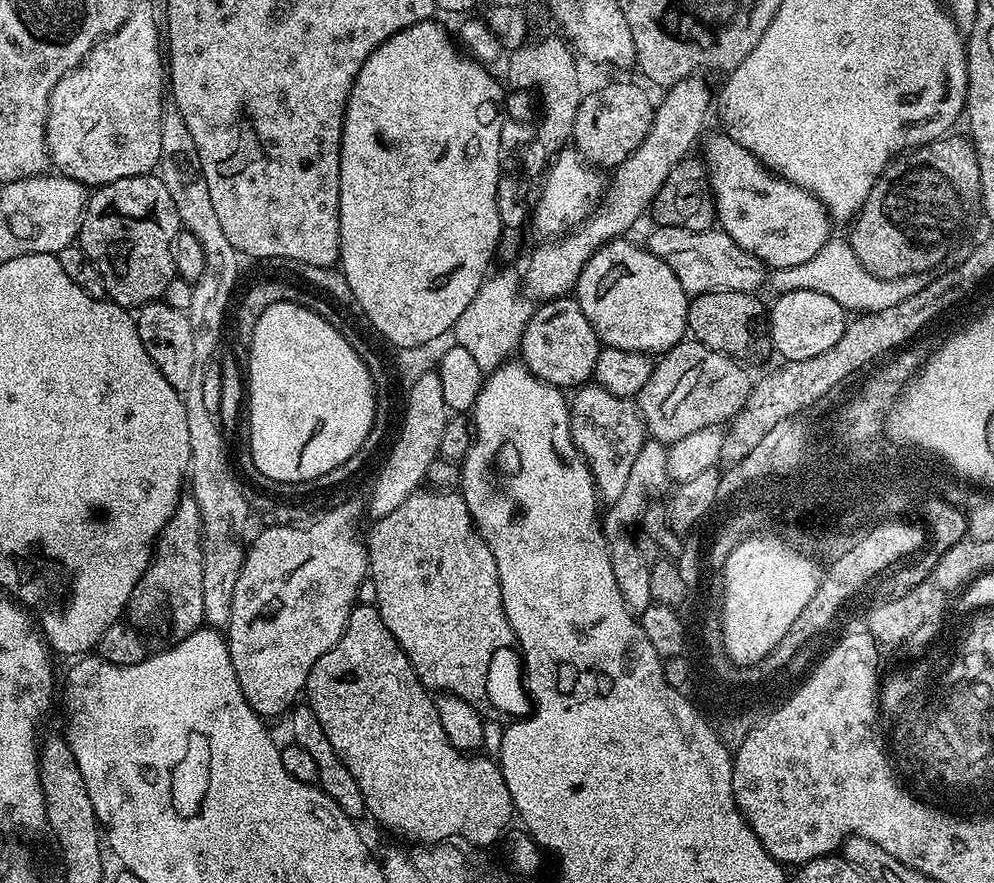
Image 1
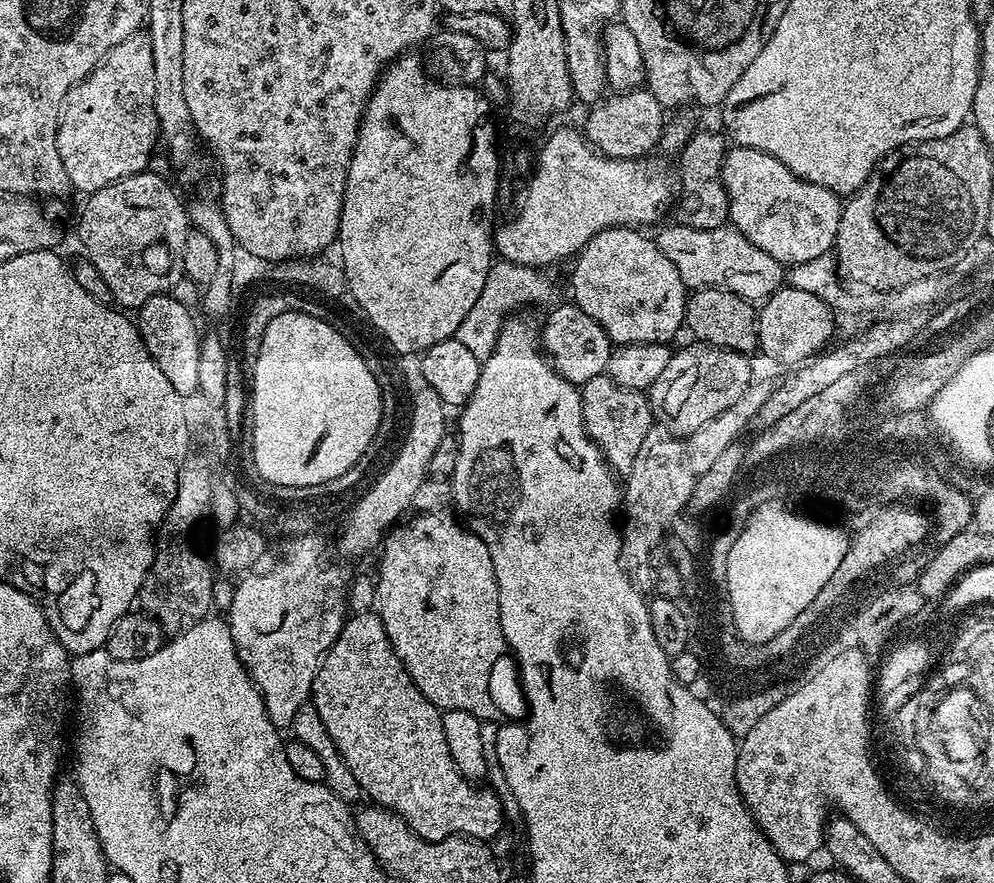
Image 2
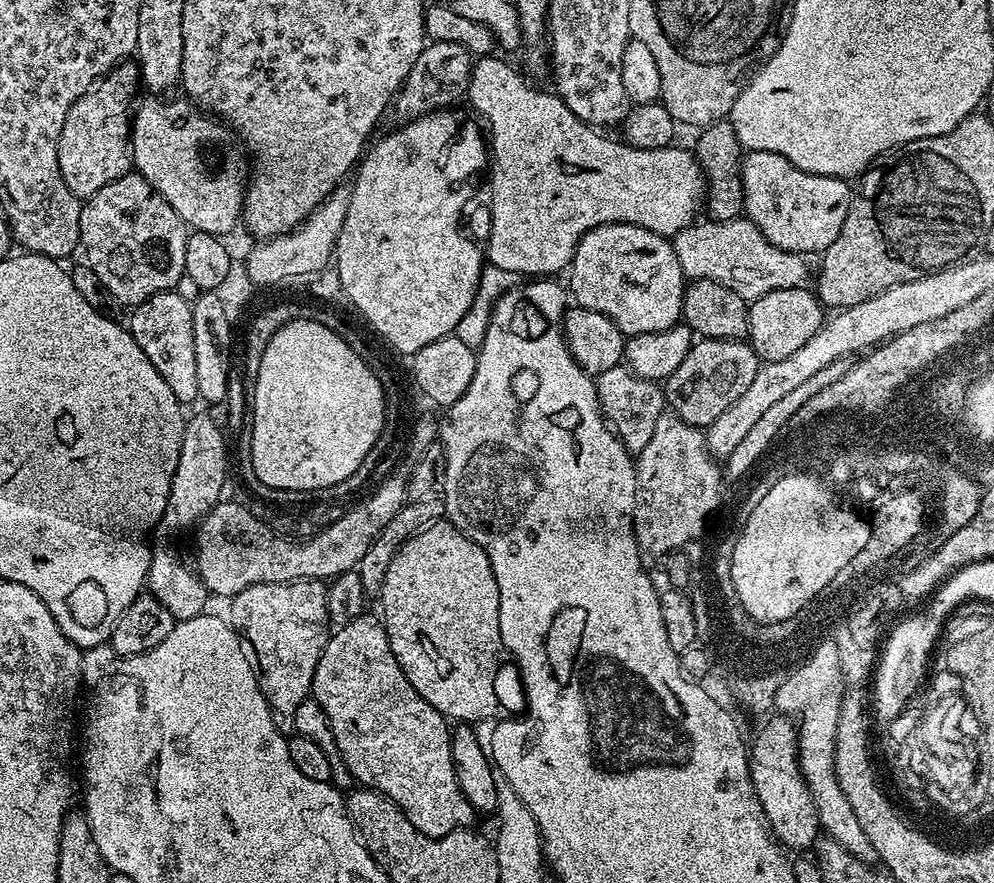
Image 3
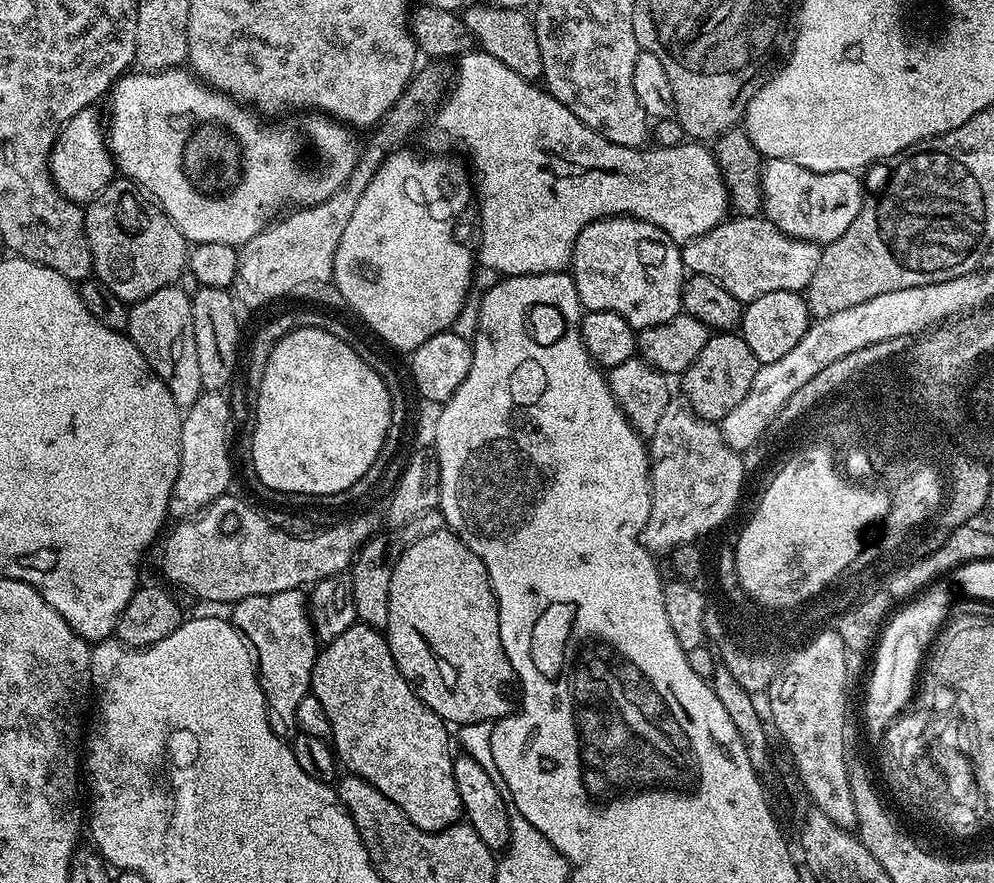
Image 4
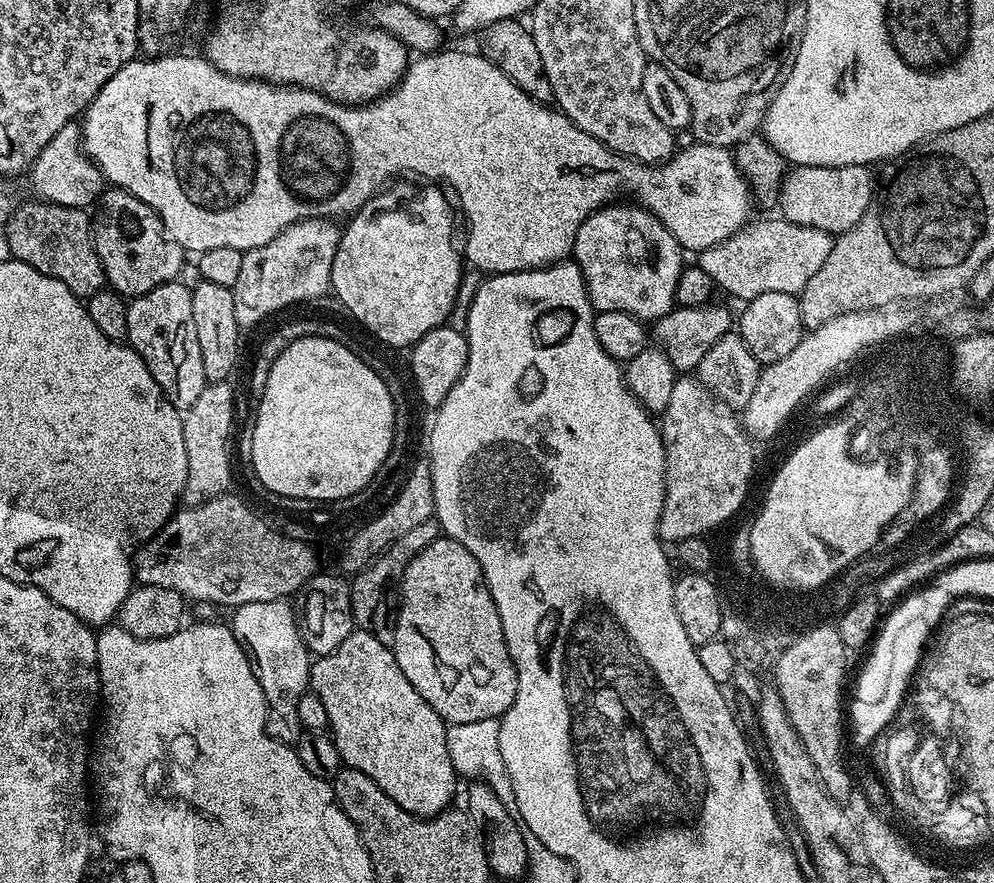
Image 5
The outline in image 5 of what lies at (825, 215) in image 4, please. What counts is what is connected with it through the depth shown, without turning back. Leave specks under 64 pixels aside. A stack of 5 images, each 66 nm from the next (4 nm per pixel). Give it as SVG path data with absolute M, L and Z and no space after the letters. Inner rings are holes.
M847 164L837 168L826 166L793 167L785 175L784 185L780 187L778 208L781 208L783 219L798 226L810 226L823 232L839 234L850 230L862 214L866 214L866 206L870 206L874 191L874 176L862 164Z

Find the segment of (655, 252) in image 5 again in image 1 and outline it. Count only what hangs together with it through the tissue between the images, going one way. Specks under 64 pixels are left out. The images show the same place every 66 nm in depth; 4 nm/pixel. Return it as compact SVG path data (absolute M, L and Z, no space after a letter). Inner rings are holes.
M628 238L611 240L602 245L596 253L582 266L582 274L578 278L574 289L574 298L578 306L582 306L582 314L590 326L598 334L601 345L605 348L617 348L627 352L646 352L649 354L663 354L669 352L675 344L685 339L688 332L688 306L690 297L682 290L682 282L647 247L631 244Z

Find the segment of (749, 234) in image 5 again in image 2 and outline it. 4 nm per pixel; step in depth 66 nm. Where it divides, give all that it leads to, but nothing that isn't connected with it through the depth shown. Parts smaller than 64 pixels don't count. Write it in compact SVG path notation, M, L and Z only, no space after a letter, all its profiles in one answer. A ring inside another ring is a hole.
M675 222L669 224L669 228L661 227L654 239L666 258L674 262L685 289L722 288L743 300L760 302L785 283L785 265L770 258L766 250L758 250L758 246L754 246L754 242L750 242L750 238L743 236L737 228L725 226L714 230L694 230Z

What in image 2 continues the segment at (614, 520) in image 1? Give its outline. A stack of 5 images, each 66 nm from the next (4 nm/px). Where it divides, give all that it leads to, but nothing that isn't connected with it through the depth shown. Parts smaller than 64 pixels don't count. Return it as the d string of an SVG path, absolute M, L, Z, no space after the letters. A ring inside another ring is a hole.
M653 430L646 434L646 442L642 442L642 450L638 450L638 455L634 457L634 466L630 466L625 480L628 481L622 484L620 560L632 584L638 589L648 590L654 584L651 548L655 535L679 511L694 481L692 470L688 467L685 441L664 430Z

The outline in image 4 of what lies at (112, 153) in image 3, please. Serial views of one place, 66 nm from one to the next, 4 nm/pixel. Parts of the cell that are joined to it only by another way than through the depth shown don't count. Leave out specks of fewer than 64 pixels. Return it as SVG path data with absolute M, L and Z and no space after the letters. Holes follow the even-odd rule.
M95 107L78 110L64 124L60 137L52 147L52 156L48 159L48 168L52 171L52 180L64 197L75 204L87 206L92 199L112 183L118 169L108 150L108 142L102 131L102 116Z

